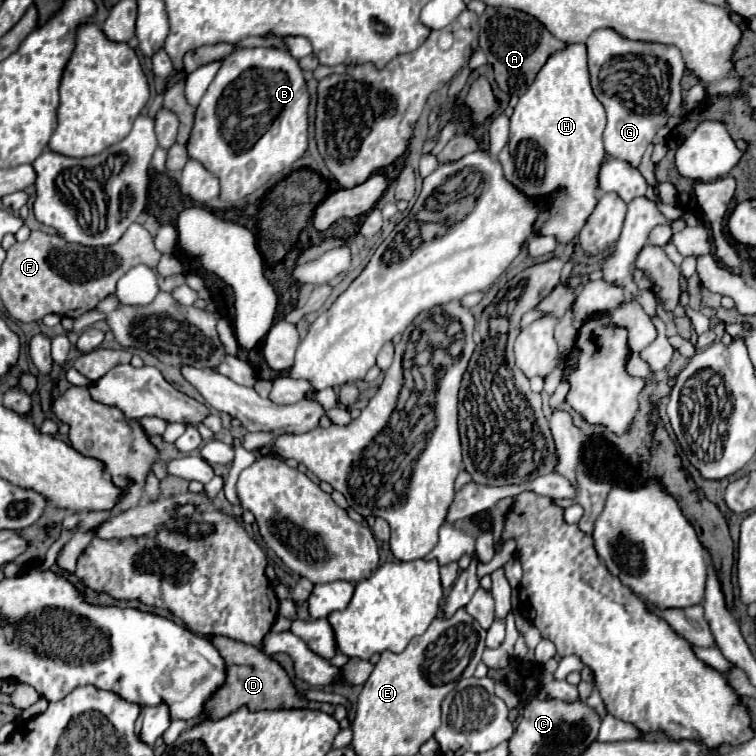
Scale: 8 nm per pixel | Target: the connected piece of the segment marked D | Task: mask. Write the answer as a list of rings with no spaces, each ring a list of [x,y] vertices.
[[[213,636],[211,642],[217,646],[221,656],[227,662],[227,682],[225,686],[207,702],[207,710],[211,712],[211,718],[225,718],[227,714],[233,714],[241,706],[247,706],[249,710],[273,710],[273,708],[313,708],[313,710],[323,710],[327,714],[335,712],[333,704],[323,704],[323,702],[311,702],[305,698],[303,692],[297,690],[297,686],[291,682],[287,676],[285,668],[275,662],[271,656],[267,656],[263,650],[223,638],[223,636]]]

